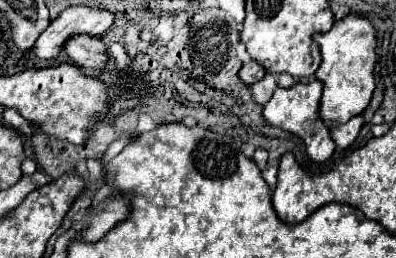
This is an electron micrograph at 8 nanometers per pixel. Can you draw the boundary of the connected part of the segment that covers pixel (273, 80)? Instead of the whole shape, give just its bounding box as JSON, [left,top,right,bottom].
[249,74,295,106]

